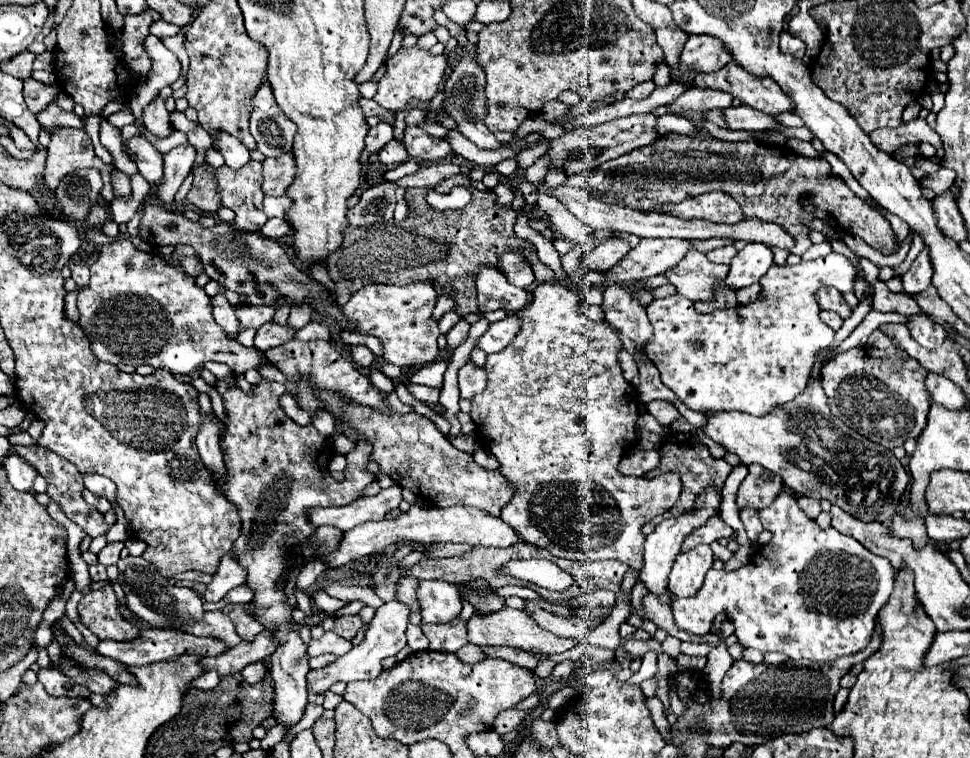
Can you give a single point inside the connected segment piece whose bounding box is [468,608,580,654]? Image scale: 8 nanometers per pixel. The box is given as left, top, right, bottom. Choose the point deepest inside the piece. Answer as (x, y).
(509, 627)

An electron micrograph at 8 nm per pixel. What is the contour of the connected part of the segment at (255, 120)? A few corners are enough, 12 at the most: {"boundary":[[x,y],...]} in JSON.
{"boundary":[[268,82],[254,96],[250,132],[266,158],[292,152],[296,124]]}

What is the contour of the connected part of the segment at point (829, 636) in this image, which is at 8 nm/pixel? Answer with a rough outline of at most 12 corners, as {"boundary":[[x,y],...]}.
{"boundary":[[798,508],[774,538],[672,602],[704,636],[832,662],[866,648],[892,564]]}

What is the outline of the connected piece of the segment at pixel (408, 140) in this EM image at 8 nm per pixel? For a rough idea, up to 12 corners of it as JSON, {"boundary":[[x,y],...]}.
{"boundary":[[418,126],[404,132],[404,146],[416,162],[440,162],[452,156],[444,138]]}

